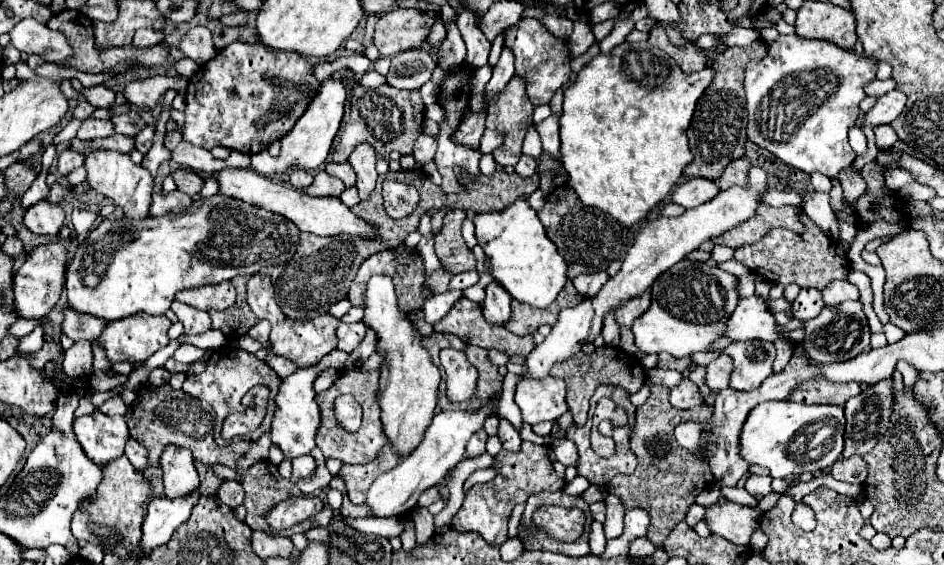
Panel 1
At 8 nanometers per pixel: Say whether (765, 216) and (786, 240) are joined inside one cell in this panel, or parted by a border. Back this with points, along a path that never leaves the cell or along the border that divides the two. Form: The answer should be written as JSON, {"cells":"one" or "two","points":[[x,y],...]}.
{"cells":"two","points":[[740,248],[752,246],[771,230],[775,230],[775,228],[786,228],[795,231],[797,235],[804,235],[806,224],[801,220],[803,216]]}

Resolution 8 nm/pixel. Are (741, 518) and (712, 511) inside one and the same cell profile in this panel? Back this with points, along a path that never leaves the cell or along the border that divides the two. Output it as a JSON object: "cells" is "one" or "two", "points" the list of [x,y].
{"cells":"one","points":[[725,519]]}

